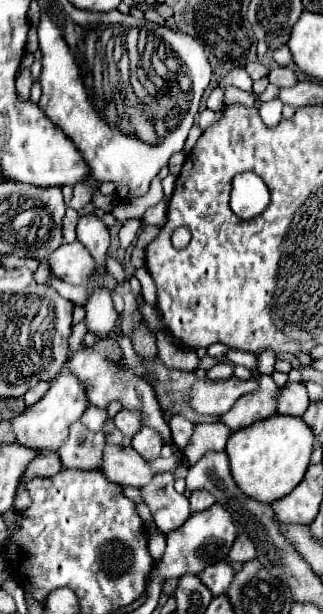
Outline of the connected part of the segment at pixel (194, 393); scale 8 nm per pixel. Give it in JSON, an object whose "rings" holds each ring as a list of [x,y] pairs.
{"rings":[[[237,376],[225,378],[225,380],[209,380],[201,378],[195,380],[195,384],[189,390],[189,406],[197,414],[223,414],[227,412],[237,398],[241,398],[245,392],[253,392],[257,388],[257,380],[245,380],[241,382]]]}

